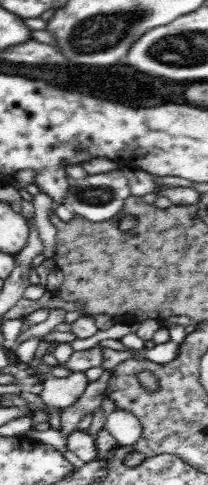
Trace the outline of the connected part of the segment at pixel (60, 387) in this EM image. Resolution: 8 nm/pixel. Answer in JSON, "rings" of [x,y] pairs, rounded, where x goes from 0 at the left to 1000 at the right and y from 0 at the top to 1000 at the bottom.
{"rings":[[[385,765],[322,779],[274,779],[226,769],[212,786],[207,808],[192,819],[207,831],[279,847],[313,845],[399,816],[423,794],[413,765]]]}

